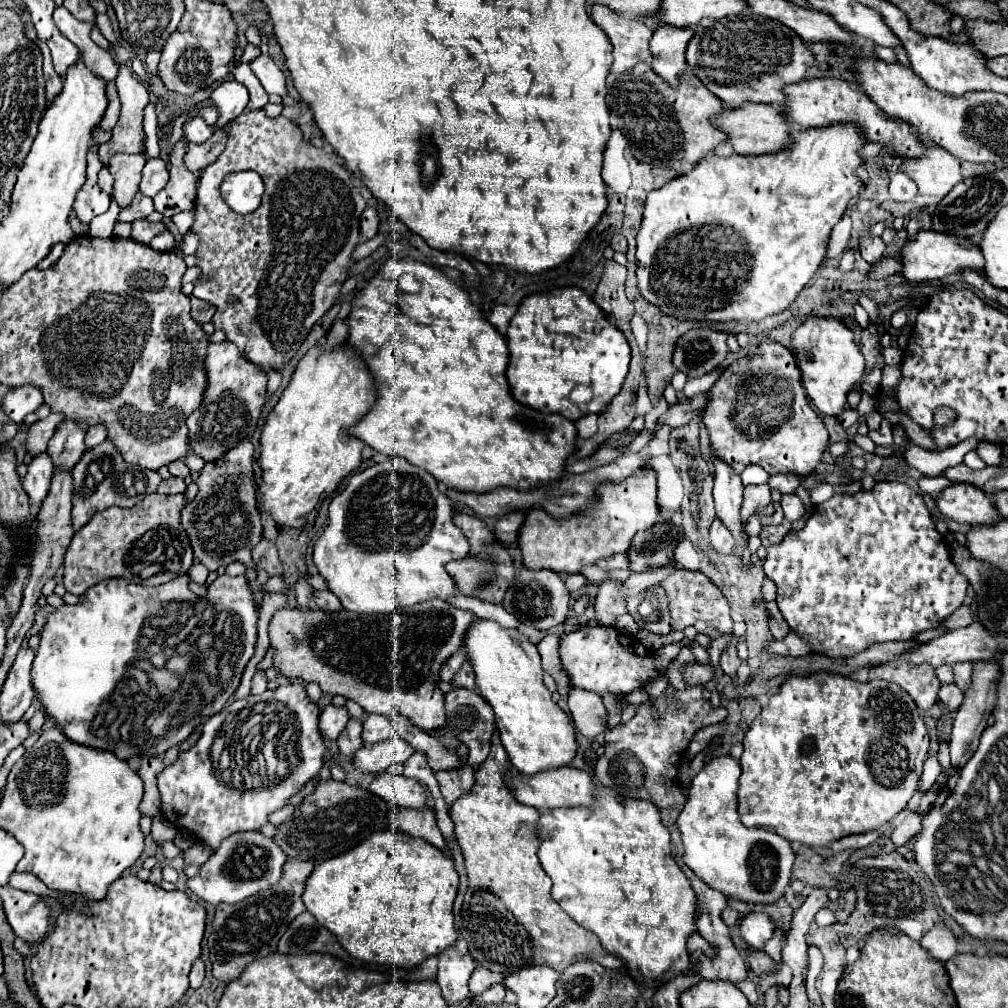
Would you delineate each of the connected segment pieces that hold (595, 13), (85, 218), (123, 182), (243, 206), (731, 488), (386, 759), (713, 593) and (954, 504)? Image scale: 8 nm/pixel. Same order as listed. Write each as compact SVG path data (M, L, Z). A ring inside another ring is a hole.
M593 5L591 19L605 31L613 45L613 73L627 73L641 61L651 65L649 39L653 31L641 19L629 19L605 5Z
M91 143L91 149L89 149L89 155L87 155L87 181L83 185L83 189L77 193L75 197L75 205L73 205L73 211L75 211L75 217L83 223L83 225L89 225L89 221L101 213L105 213L109 209L109 195L105 191L99 189L97 185L97 173L99 169L103 167L103 163L99 161L99 155L97 151L93 149L93 143Z
M113 155L109 161L109 171L115 177L113 183L113 197L119 207L129 207L135 193L139 191L141 181L141 169L145 165L143 155Z
M241 171L227 175L221 185L223 199L239 213L251 213L259 207L263 195L263 181L255 171Z
M713 457L715 463L715 487L713 487L713 499L715 499L715 509L717 517L723 521L723 525L731 531L735 537L735 549L733 555L737 559L743 557L743 549L749 543L749 537L741 525L741 503L743 503L743 483L741 477L731 473L731 467L723 465L717 457Z
M399 735L369 745L365 743L357 753L355 753L355 761L353 765L359 767L361 771L369 773L369 771L385 771L395 763L405 763L409 757L413 755L413 747L401 739Z
M677 569L661 585L665 587L665 591L671 597L671 627L673 629L685 629L689 625L695 625L697 619L705 619L705 621L711 621L715 625L715 629L721 633L733 631L733 621L729 615L729 603L727 603L725 595L701 571Z
M951 485L937 499L939 511L961 525L995 525L1003 519L993 501L973 485Z

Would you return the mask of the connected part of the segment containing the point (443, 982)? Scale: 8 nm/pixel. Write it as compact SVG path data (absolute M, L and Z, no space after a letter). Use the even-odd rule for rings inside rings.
M447 949L439 955L439 973L437 983L443 991L447 1005L461 1003L469 997L467 981L475 971L477 961L471 955L461 955L455 949Z

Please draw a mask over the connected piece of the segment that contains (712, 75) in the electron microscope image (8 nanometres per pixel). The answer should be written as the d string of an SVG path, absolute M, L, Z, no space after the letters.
M743 11L739 15L729 15L719 21L703 19L695 27L695 37L689 41L687 63L689 63L691 71L697 77L701 77L703 85L713 95L717 95L723 103L727 103L727 107L739 107L745 101L783 105L787 101L783 87L805 79L809 67L815 65L815 55L809 51L805 41L797 33L793 33L793 29L789 29L787 25L783 25L775 19L769 19L769 17L761 17L761 15Z

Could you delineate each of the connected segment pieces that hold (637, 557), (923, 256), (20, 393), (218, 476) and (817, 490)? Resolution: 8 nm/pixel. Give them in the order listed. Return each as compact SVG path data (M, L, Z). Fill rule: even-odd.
M655 523L651 529L637 533L629 549L629 555L631 555L629 569L635 573L643 573L665 565L667 561L675 559L673 549L677 541L679 541L679 535L673 533L671 523Z
M933 229L919 233L915 241L903 245L899 255L903 259L903 275L909 281L917 281L917 283L927 283L933 279L945 279L947 275L961 273L965 269L971 269L971 271L983 269L983 253L981 253L979 245L971 243L971 239L967 239L967 237L937 233Z
M21 385L21 387L9 389L9 393L3 399L3 409L9 415L9 419L19 423L25 415L37 411L41 403L43 403L43 395L39 387Z
M239 441L217 461L207 461L197 477L197 497L181 511L181 523L191 539L195 559L209 571L227 567L231 561L243 561L253 567L251 549L261 541L261 513L257 511L257 485L253 483L253 443Z
M819 485L819 487L813 487L813 489L809 491L809 495L811 495L813 505L817 505L817 503L827 501L827 499L833 495L833 487L831 487L831 485Z

